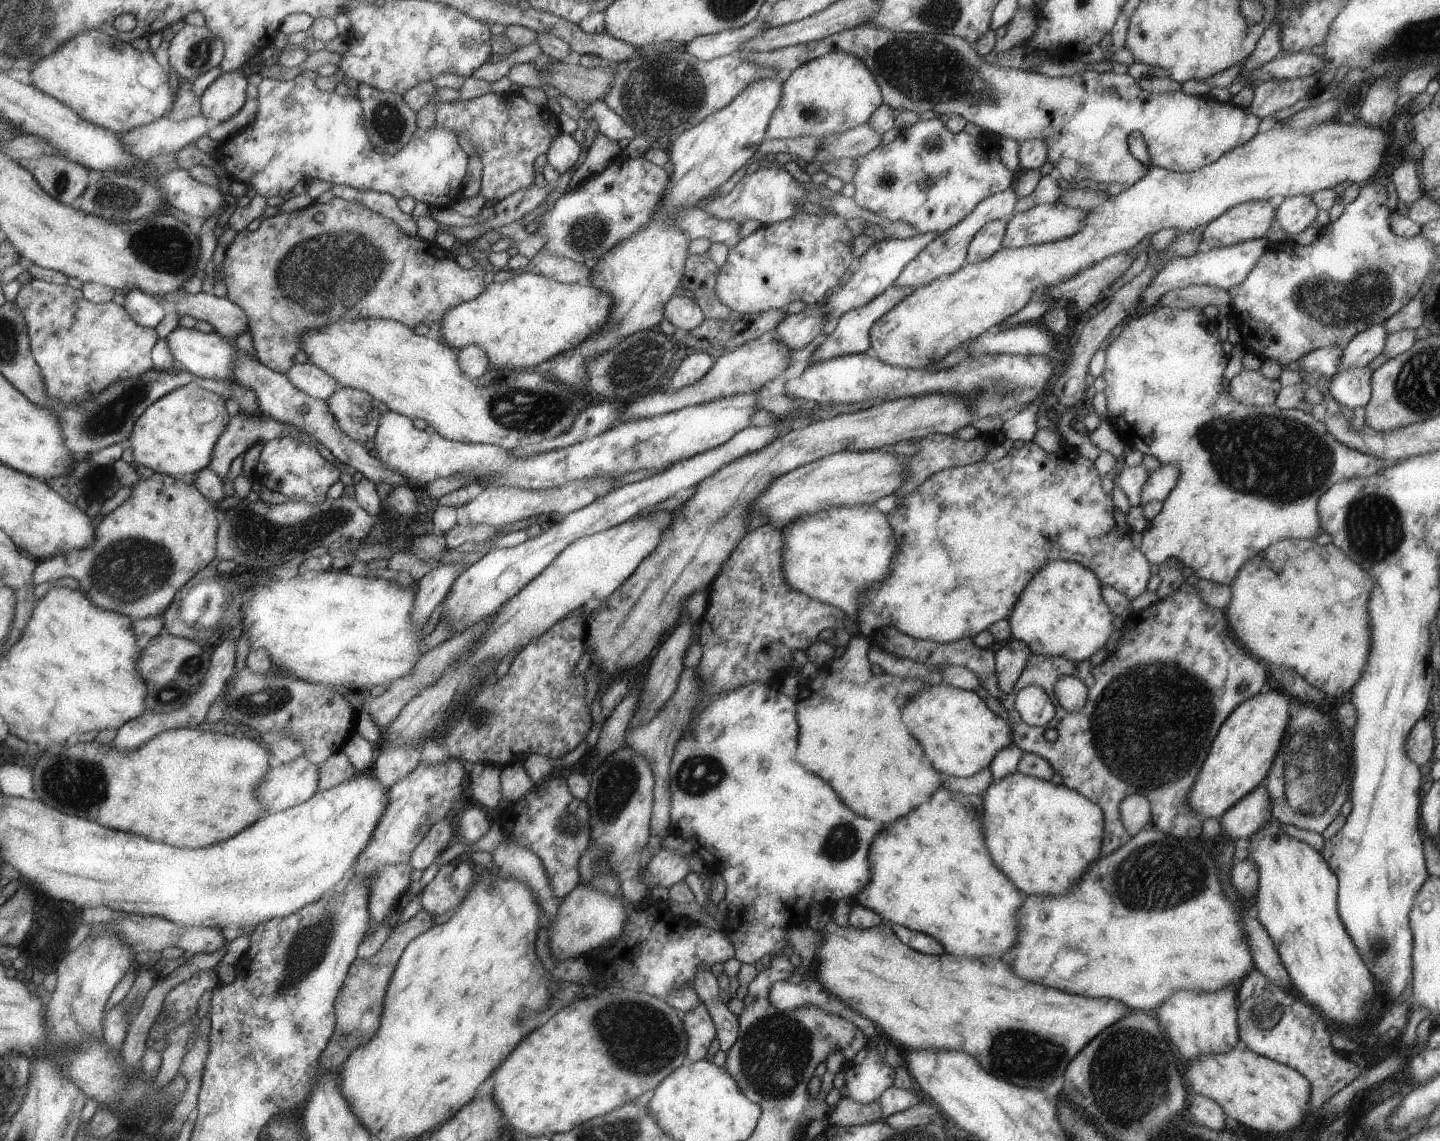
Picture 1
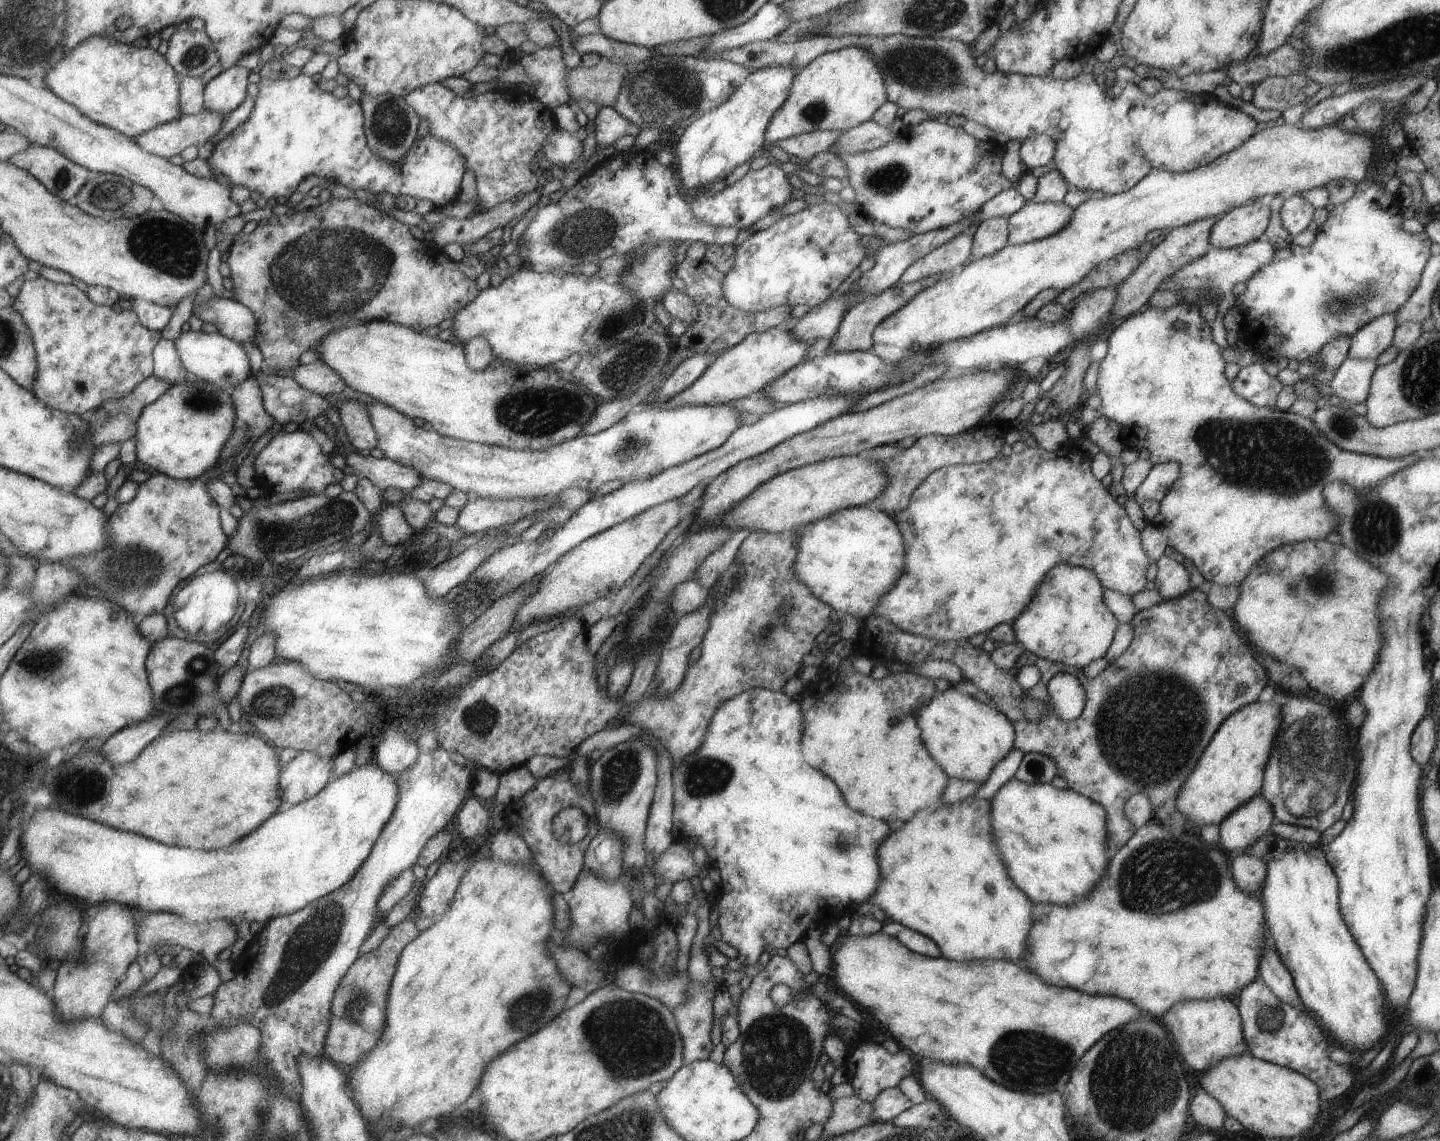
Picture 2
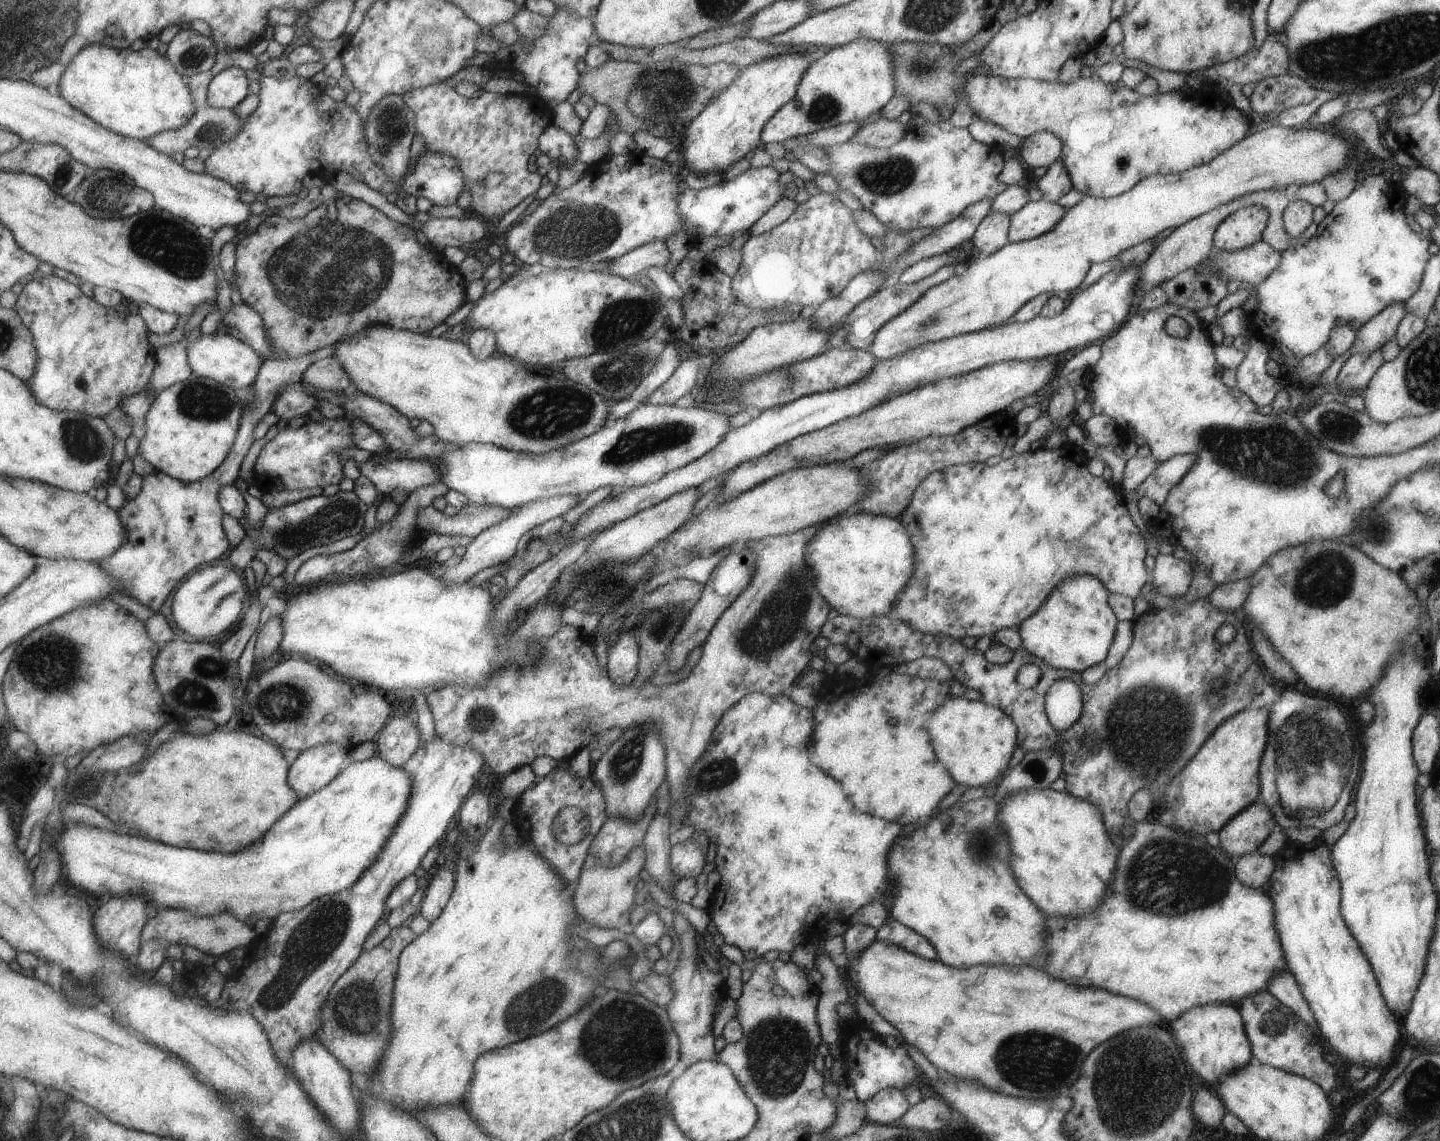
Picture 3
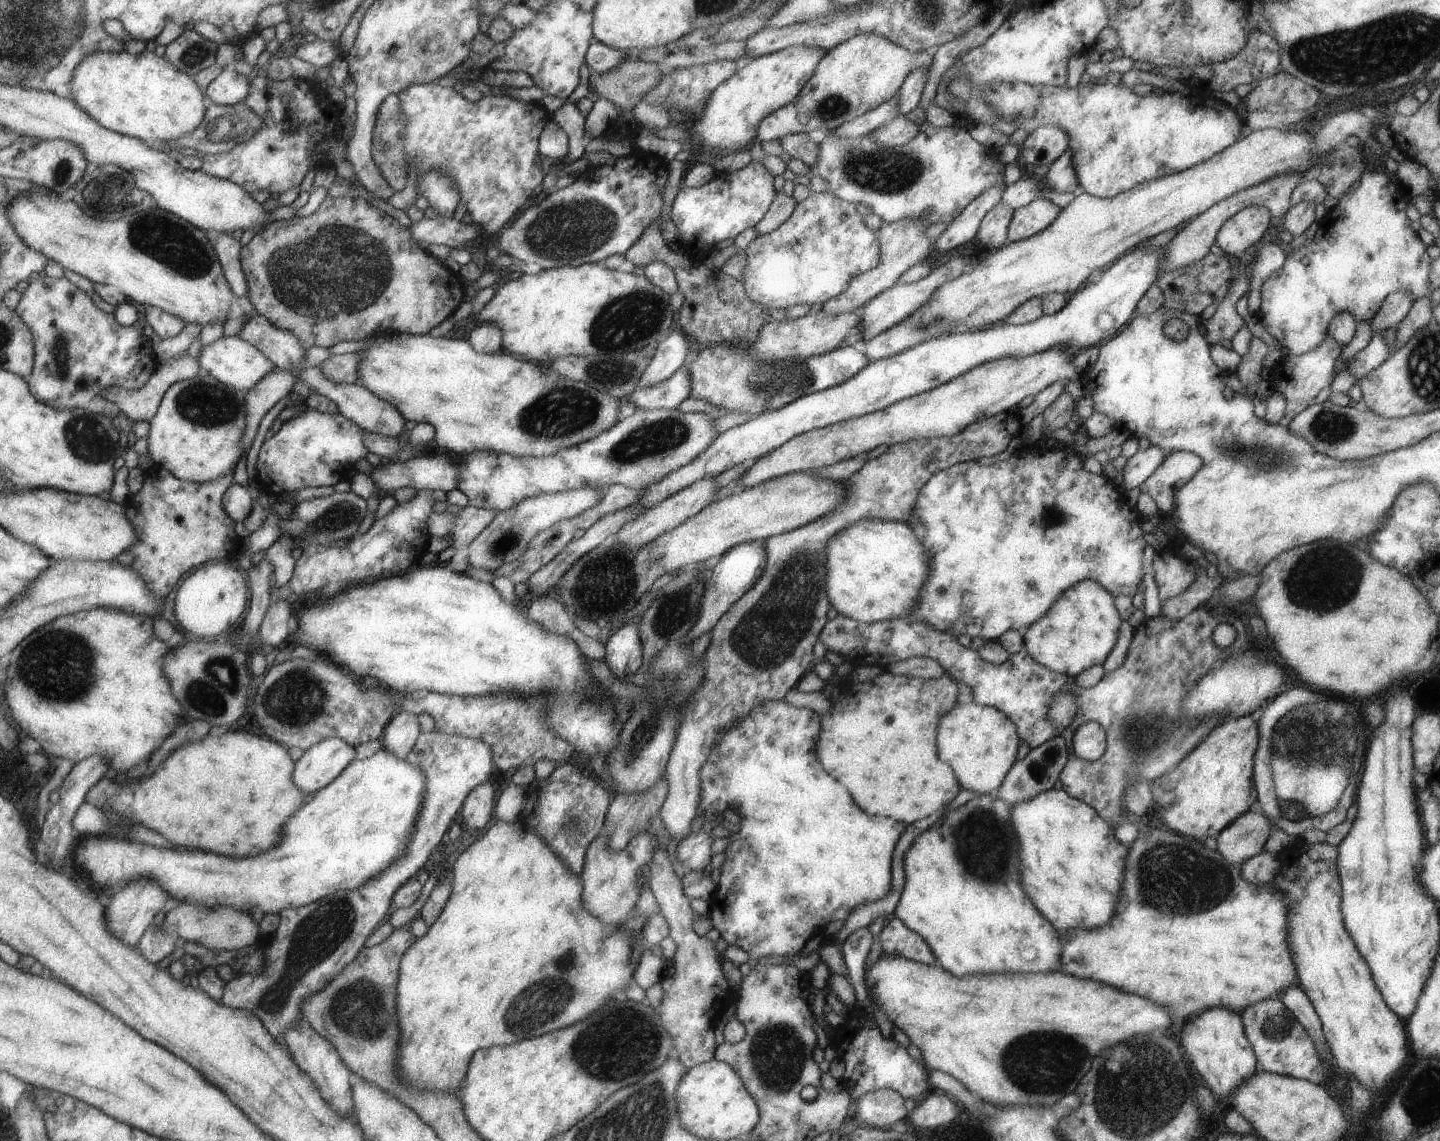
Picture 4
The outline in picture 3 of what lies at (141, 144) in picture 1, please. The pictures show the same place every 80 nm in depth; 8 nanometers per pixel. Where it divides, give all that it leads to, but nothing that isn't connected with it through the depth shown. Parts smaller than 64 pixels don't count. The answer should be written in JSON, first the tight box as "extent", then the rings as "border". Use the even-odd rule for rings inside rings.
{"extent":[148,105,244,156],"border":[[[207,105],[198,108],[196,114],[192,116],[192,119],[188,120],[188,123],[185,123],[178,129],[163,131],[159,135],[152,136],[152,139],[148,140],[148,144],[159,152],[168,154],[169,156],[185,152],[191,146],[196,146],[199,150],[205,148],[209,154],[221,143],[230,141],[240,131],[244,121],[236,119],[237,116],[235,116],[235,112],[231,109],[218,109]]]}

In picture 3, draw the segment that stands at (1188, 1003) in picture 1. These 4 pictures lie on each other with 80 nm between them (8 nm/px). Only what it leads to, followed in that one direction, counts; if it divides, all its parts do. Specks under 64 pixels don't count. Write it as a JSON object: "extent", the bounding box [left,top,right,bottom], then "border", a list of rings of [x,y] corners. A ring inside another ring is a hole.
{"extent":[1164,1003,1253,1088],"border":[[[1213,1003],[1194,1006],[1164,1025],[1171,1026],[1185,1062],[1205,1080],[1205,1084],[1213,1088],[1223,1077],[1253,1058],[1237,1005]]]}

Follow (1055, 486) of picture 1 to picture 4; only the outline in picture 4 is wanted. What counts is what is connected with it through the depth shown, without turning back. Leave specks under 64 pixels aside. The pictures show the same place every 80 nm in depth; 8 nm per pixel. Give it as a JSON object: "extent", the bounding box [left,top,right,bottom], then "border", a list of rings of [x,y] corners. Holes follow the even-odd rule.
{"extent":[906,446,1146,641],"border":[[[1033,446],[1023,448],[1017,453],[1012,453],[1008,459],[988,466],[979,465],[977,461],[963,461],[933,473],[933,476],[930,476],[918,490],[913,508],[906,520],[906,525],[911,528],[916,539],[924,546],[928,560],[925,582],[907,615],[913,615],[922,623],[942,633],[949,633],[956,637],[960,634],[967,634],[971,639],[979,636],[984,641],[995,641],[1005,631],[1028,627],[1034,620],[1037,620],[1037,617],[1047,612],[1050,604],[1053,604],[1060,592],[1081,579],[1097,582],[1113,596],[1129,595],[1132,597],[1143,574],[1141,556],[1143,556],[1146,543],[1143,541],[1143,532],[1140,527],[1142,520],[1136,509],[1127,505],[1127,498],[1121,486],[1116,485],[1105,474],[1096,475],[1087,472],[1083,468],[1082,460],[1083,457],[1069,446],[1055,446],[1054,448]]]}

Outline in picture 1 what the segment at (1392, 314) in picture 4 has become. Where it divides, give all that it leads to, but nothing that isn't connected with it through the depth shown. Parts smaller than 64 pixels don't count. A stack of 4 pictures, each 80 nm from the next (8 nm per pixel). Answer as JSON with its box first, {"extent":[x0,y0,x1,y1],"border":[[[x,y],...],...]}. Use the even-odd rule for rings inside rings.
{"extent":[1337,323,1386,372],"border":[[[1382,323],[1371,325],[1368,329],[1357,333],[1347,346],[1341,349],[1337,372],[1344,371],[1348,367],[1366,367],[1381,353],[1386,336]]]}

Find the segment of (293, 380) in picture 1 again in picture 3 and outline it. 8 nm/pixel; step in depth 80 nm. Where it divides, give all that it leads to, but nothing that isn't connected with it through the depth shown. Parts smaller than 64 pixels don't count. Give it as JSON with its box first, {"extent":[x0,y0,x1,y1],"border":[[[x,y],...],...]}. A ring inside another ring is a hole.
{"extent":[299,357,352,392],"border":[[[333,357],[313,361],[302,371],[299,382],[323,391],[348,392],[352,389],[348,374]]]}

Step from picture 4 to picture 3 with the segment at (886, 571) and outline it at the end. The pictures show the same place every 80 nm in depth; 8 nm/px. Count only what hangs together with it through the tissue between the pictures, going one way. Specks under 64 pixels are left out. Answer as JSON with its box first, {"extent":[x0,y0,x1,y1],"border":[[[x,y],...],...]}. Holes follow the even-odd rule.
{"extent":[804,511,913,620],"border":[[[847,511],[833,517],[816,530],[804,550],[804,559],[810,575],[814,577],[814,587],[823,600],[839,615],[847,615],[857,620],[887,615],[895,595],[904,587],[913,572],[913,547],[898,519],[876,515],[867,511]]]}

